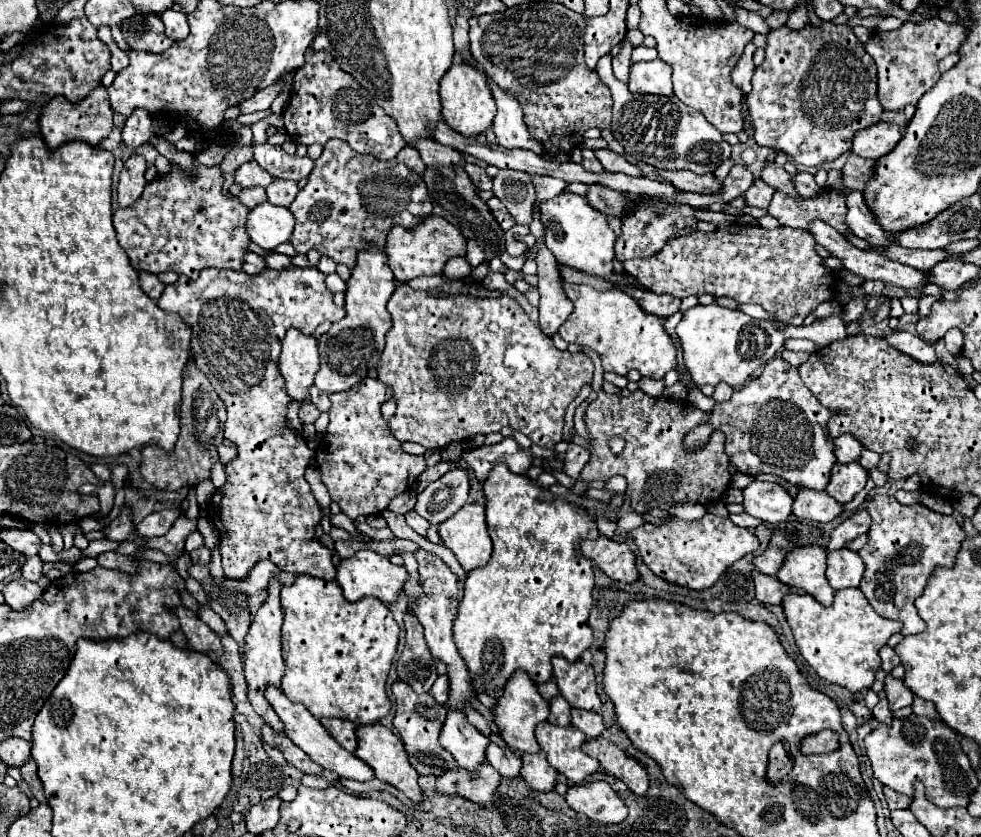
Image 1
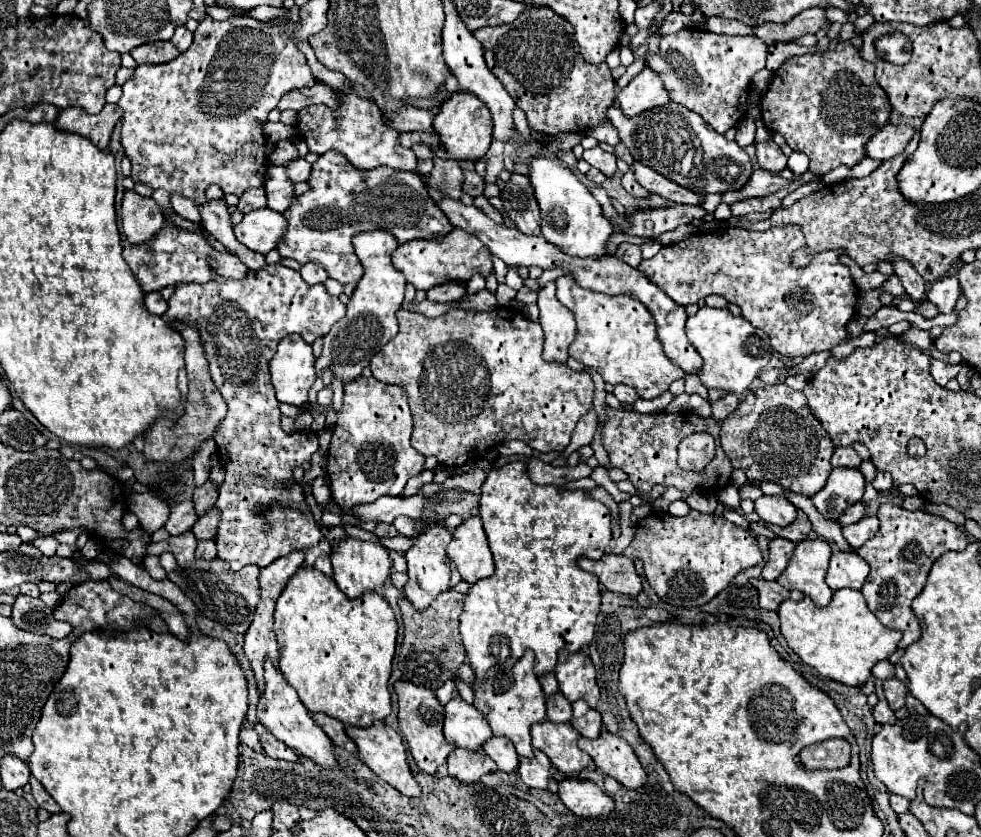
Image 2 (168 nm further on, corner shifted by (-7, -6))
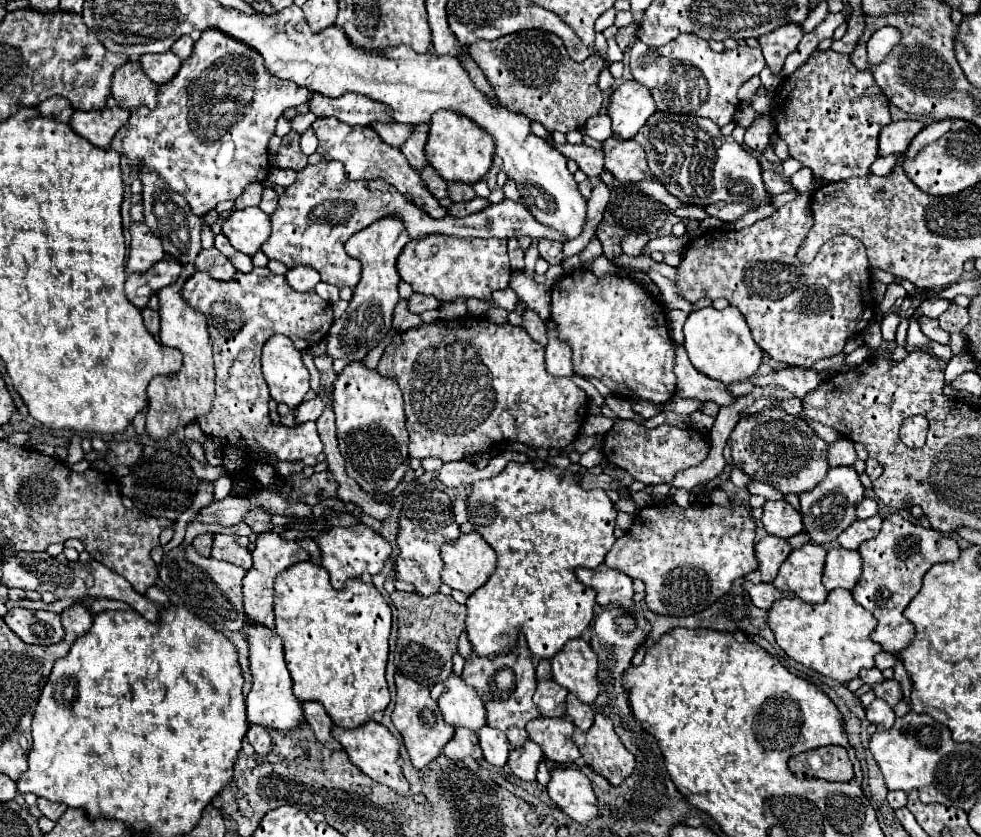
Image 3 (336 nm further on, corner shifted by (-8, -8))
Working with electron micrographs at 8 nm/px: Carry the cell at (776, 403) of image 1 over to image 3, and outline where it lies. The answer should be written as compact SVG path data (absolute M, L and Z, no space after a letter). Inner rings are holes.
M778 408L764 410L752 418L742 418L730 434L728 444L732 448L732 460L744 474L774 486L782 494L812 490L822 482L830 468L826 460L828 444L818 438L802 418L794 418Z

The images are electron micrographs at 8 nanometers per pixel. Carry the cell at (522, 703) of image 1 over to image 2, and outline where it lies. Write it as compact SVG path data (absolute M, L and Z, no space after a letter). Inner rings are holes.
M531 650L513 666L507 670L501 678L491 678L491 680L477 680L473 690L475 690L475 708L485 716L487 724L491 726L493 736L503 736L511 740L517 748L519 756L533 758L533 746L531 746L531 734L529 728L537 722L547 720L547 700L543 694L543 688L533 672L533 662L535 656Z

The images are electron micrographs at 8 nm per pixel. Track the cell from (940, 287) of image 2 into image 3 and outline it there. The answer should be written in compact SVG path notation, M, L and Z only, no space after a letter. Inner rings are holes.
M928 298L928 300L922 300L918 304L918 308L912 312L912 318L916 318L916 320L920 320L922 316L926 316L926 318L938 318L942 312L946 312L948 306L950 306L948 300Z

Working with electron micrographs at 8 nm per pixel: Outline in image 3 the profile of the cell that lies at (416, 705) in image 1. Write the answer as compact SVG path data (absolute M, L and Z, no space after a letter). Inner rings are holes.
M402 674L396 676L396 706L392 712L392 724L400 732L414 768L424 768L430 764L442 752L444 744L454 736L454 726L444 722L438 704L430 698L430 690Z

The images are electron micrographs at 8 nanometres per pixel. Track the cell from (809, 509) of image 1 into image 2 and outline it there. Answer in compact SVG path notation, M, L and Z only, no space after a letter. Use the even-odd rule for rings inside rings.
M857 502L857 504L853 504L853 506L849 506L841 516L839 516L839 524L841 526L849 526L849 524L855 524L855 522L859 522L861 518L863 518L863 512L865 512L865 508L863 508L863 504L861 502Z

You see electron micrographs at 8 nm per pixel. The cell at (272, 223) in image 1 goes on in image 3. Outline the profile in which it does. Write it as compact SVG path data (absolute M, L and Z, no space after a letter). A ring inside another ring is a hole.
M234 208L222 222L222 234L238 252L252 256L270 236L270 218L260 208Z

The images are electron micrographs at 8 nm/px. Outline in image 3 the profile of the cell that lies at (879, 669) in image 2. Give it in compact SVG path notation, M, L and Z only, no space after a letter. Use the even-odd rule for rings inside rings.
M878 668L862 670L862 672L858 674L858 678L860 678L864 684L876 684L876 682L882 682L882 680L884 680L884 676L882 676L882 672L880 672Z

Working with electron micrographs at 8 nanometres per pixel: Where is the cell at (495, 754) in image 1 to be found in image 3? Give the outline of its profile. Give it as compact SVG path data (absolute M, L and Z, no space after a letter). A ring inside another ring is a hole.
M482 726L482 730L478 730L478 738L480 738L480 748L486 762L490 762L492 766L504 766L508 762L510 744L502 730Z

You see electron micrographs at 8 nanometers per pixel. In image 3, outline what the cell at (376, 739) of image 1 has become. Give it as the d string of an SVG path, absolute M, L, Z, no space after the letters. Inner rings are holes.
M368 720L366 724L362 724L356 730L346 730L346 728L332 726L332 736L342 744L342 748L348 754L350 762L360 772L364 772L366 776L370 776L372 780L376 780L380 784L390 786L398 794L406 794L408 792L408 782L406 782L404 774L402 774L400 764L396 764L396 758L398 758L398 740L388 732L388 728L384 728L382 724L378 724L374 720Z

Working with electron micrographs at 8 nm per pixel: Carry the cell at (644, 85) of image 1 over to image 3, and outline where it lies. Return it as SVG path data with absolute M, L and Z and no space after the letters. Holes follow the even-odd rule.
M634 80L622 82L610 94L606 106L606 114L612 120L612 132L624 140L632 140L654 112L656 104L650 90Z

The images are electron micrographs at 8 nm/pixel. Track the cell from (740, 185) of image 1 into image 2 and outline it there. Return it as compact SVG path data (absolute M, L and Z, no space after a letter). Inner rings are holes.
M755 170L749 178L749 182L741 188L741 190L731 190L723 194L723 202L725 204L733 204L745 198L757 198L757 196L765 196L765 194L773 194L785 186L789 186L791 180L785 180L783 176L773 176L765 170Z

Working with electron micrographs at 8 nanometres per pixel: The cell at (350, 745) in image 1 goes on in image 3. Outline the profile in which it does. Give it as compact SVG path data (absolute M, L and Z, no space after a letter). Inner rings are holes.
M306 702L306 704L302 704L302 710L304 710L304 718L310 724L316 740L320 744L324 744L326 748L330 748L330 750L342 750L340 742L336 742L332 738L332 734L330 734L332 720L328 718L326 710L322 708L322 704L318 704L318 702Z

